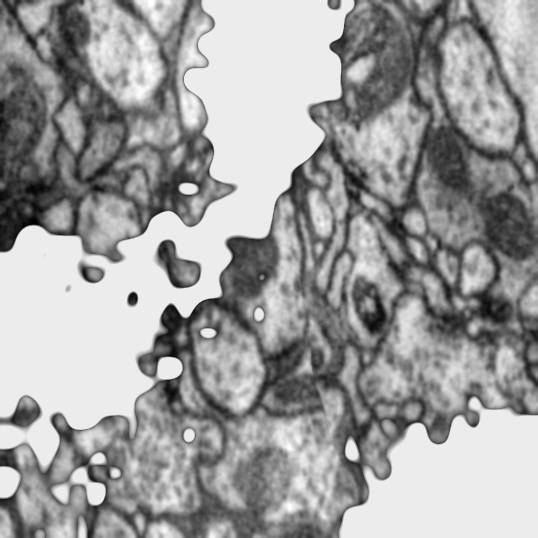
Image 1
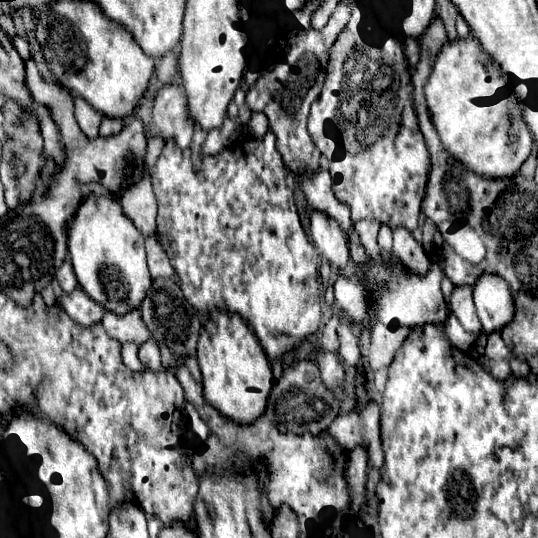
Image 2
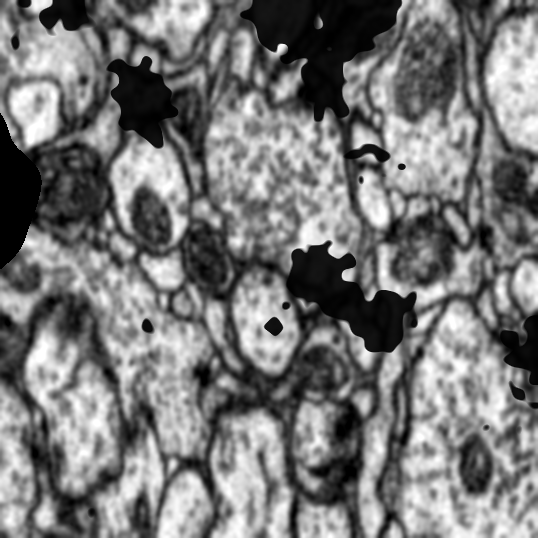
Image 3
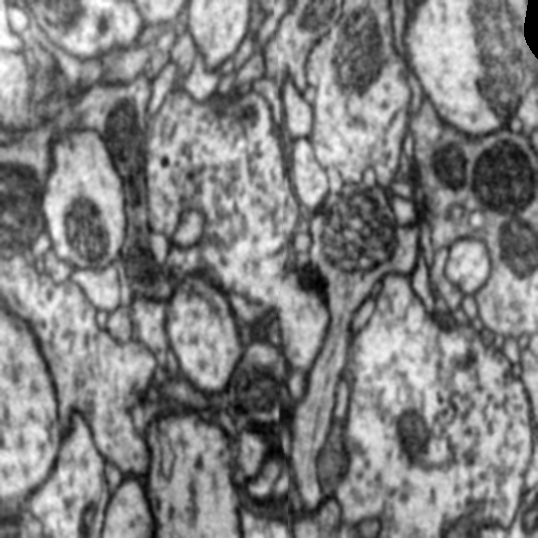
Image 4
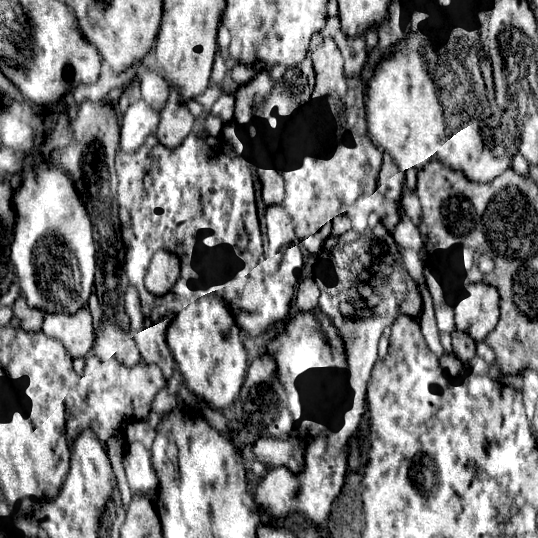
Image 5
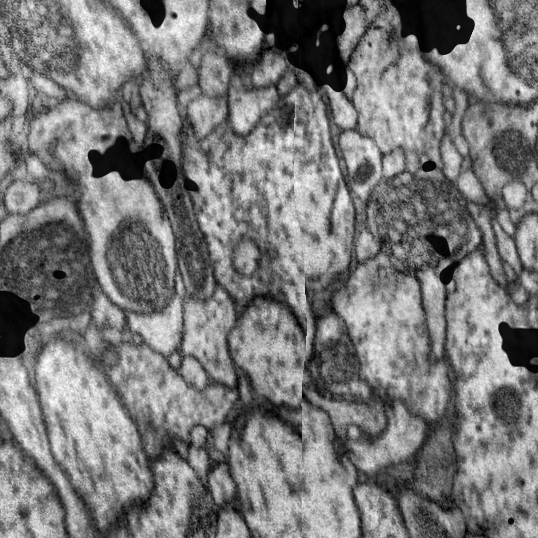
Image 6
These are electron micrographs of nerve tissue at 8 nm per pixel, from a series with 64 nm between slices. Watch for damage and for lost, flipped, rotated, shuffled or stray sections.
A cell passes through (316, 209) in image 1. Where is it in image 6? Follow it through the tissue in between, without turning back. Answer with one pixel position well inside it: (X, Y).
(364, 164)

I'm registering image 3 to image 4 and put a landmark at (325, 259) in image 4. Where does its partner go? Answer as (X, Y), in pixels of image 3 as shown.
(392, 284)

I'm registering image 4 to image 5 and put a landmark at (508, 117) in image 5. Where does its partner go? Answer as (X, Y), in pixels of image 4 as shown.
(509, 78)

